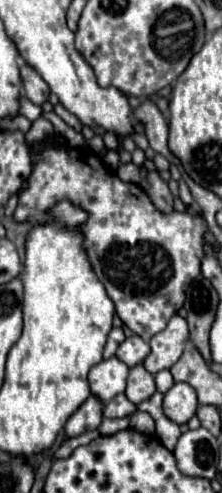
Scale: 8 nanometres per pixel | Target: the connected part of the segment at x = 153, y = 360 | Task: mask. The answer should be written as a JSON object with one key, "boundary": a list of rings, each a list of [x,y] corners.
{"boundary":[[[173,315],[169,325],[161,333],[151,337],[151,353],[143,361],[145,369],[155,375],[163,369],[173,367],[177,363],[177,359],[181,357],[187,341],[189,341],[187,321],[179,315]]]}

